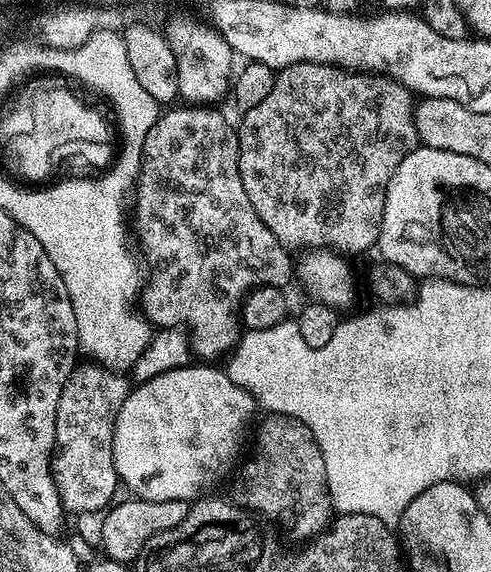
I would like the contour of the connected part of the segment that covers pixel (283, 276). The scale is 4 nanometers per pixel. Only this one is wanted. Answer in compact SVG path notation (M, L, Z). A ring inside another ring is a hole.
M177 107L169 108L167 111L161 112L159 119L154 123L154 127L150 127L150 131L146 135L146 143L144 144L144 158L140 161L140 176L134 186L134 201L136 197L136 229L134 225L134 233L140 236L140 241L144 244L144 249L148 252L150 260L156 264L156 274L152 278L147 278L146 286L142 291L142 311L144 315L152 322L153 326L163 328L174 328L176 326L183 326L191 337L191 345L193 347L195 356L200 359L212 359L208 357L216 357L219 353L227 354L229 350L236 344L238 338L238 304L240 298L249 290L258 285L275 285L277 287L287 286L287 281L294 277L294 261L291 261L289 250L283 249L278 243L278 239L274 239L272 232L266 227L266 223L262 223L262 219L258 219L258 215L254 211L254 207L250 207L250 199L246 199L246 191L242 187L242 175L238 171L238 139L236 138L237 130L228 126L228 121L220 113L215 113L217 110L212 107L180 107L184 109L176 109Z

